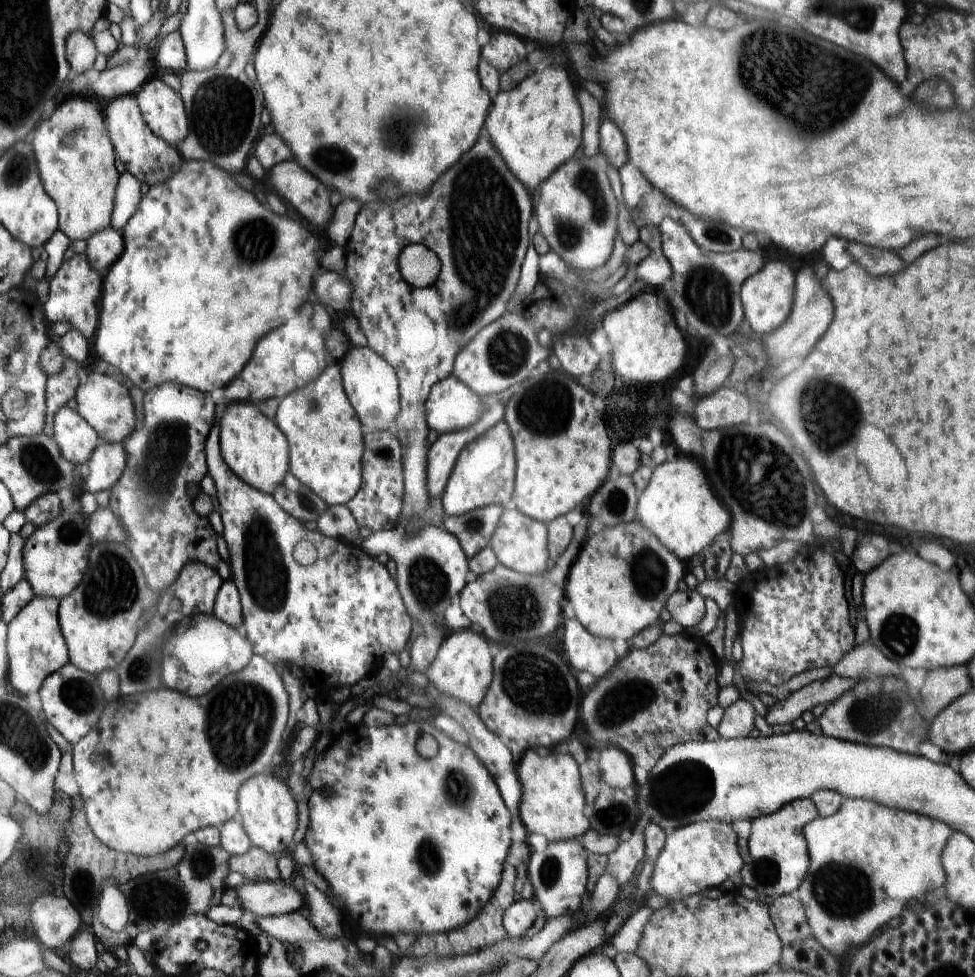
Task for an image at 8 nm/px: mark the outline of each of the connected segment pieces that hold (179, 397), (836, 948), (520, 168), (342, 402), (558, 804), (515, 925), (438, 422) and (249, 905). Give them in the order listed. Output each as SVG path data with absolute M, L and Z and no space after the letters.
M166 382L154 386L145 392L144 422L138 428L138 434L132 434L128 442L123 442L126 450L126 468L120 480L114 484L110 492L108 507L116 516L120 516L120 524L128 534L126 546L132 550L132 556L143 567L147 576L147 584L154 592L164 591L172 586L182 573L184 566L190 562L202 562L210 568L216 568L220 562L216 550L216 534L206 516L198 516L192 510L192 502L188 506L186 484L200 485L202 478L210 474L207 467L206 446L211 430L216 426L216 402L211 394L183 386L174 382Z
M844 797L836 814L830 817L816 816L804 826L810 866L796 893L804 906L806 924L812 936L828 954L832 954L832 958L844 954L852 946L868 943L872 939L870 936L888 924L890 916L902 916L904 908L914 904L920 894L932 893L946 884L942 850L950 836L952 828L940 820L918 812L884 806L866 798Z
M546 68L540 74L532 74L524 78L518 86L510 91L500 90L492 101L486 118L486 130L490 132L490 140L500 156L506 160L506 166L512 170L516 178L531 192L535 192L554 170L558 170L566 160L570 160L580 144L582 144L582 114L576 100L576 92L572 80L562 68Z
M332 363L328 364L328 369L324 370L314 382L310 382L308 386L303 389L297 389L290 394L286 394L279 402L278 410L276 410L276 416L273 421L276 426L278 426L286 436L287 443L290 444L290 470L291 472L302 482L305 486L310 486L312 490L316 492L327 505L346 505L352 498L354 494L360 490L362 486L362 458L364 456L364 438L363 438L363 428L360 423L359 416L356 415L356 410L351 406L350 400L347 398L347 394L344 391L342 385L342 376L340 376L340 368L338 364Z
M532 745L523 752L517 776L522 788L520 820L530 834L542 834L554 843L582 837L591 829L580 770L570 753L558 754L551 748L550 754L540 756Z
M519 898L504 912L502 922L507 934L520 937L533 926L537 917L537 904L533 900Z
M454 376L434 384L426 411L432 437L470 428L482 416L480 398Z
M248 881L236 889L242 911L258 917L292 914L304 906L304 897L289 881Z

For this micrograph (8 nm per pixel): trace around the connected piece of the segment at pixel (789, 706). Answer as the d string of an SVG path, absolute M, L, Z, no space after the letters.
M831 672L829 677L800 688L785 700L776 701L773 706L768 708L768 714L765 714L766 722L769 727L793 723L801 718L804 712L812 711L815 706L821 704L826 707L830 702L834 702L844 692L852 690L860 680L863 678L848 680L848 678L838 677Z

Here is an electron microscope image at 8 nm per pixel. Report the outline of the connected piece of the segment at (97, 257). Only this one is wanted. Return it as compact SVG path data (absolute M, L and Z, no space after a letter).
M112 226L92 234L88 238L86 256L100 274L100 278L108 275L114 262L122 255L124 242L121 233Z

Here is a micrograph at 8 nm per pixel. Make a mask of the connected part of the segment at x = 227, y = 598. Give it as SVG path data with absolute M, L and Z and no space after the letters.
M227 580L219 589L218 597L216 598L216 618L224 620L230 624L232 628L240 630L240 634L244 631L244 616L242 600L238 598L239 590L236 590L236 584L231 580Z

